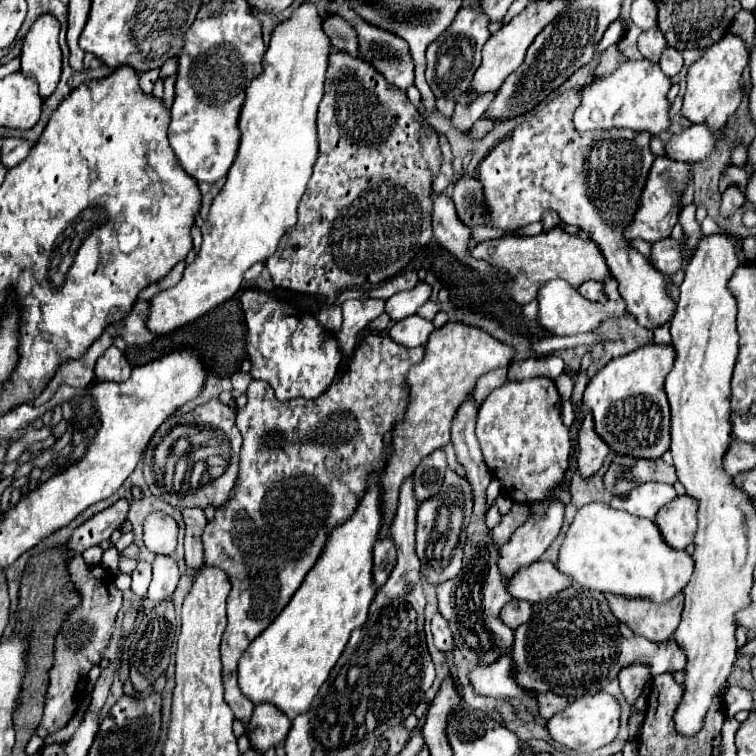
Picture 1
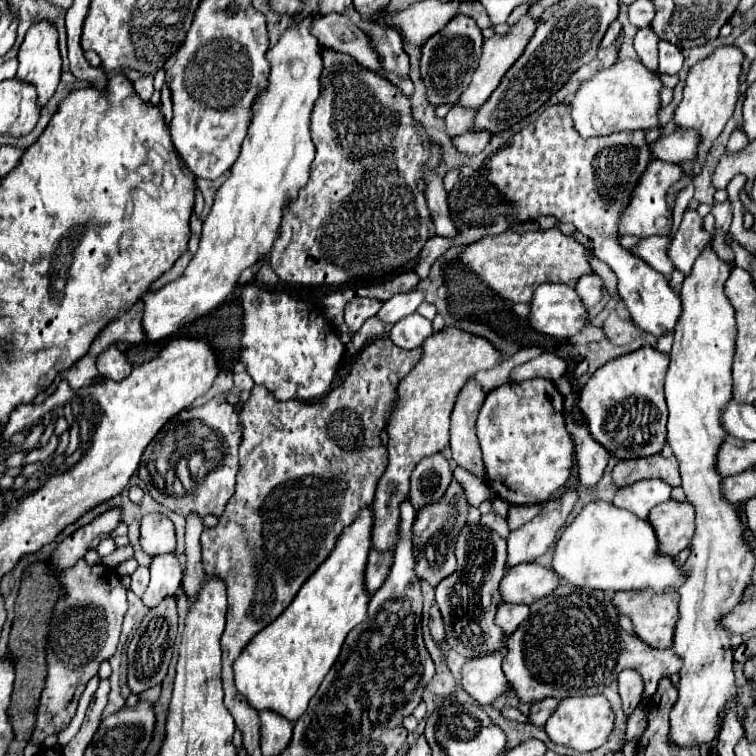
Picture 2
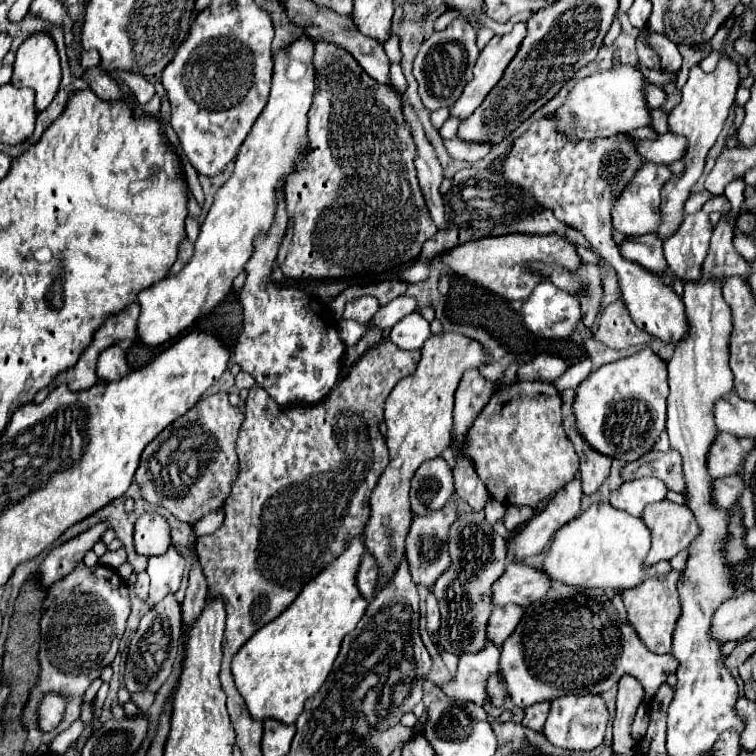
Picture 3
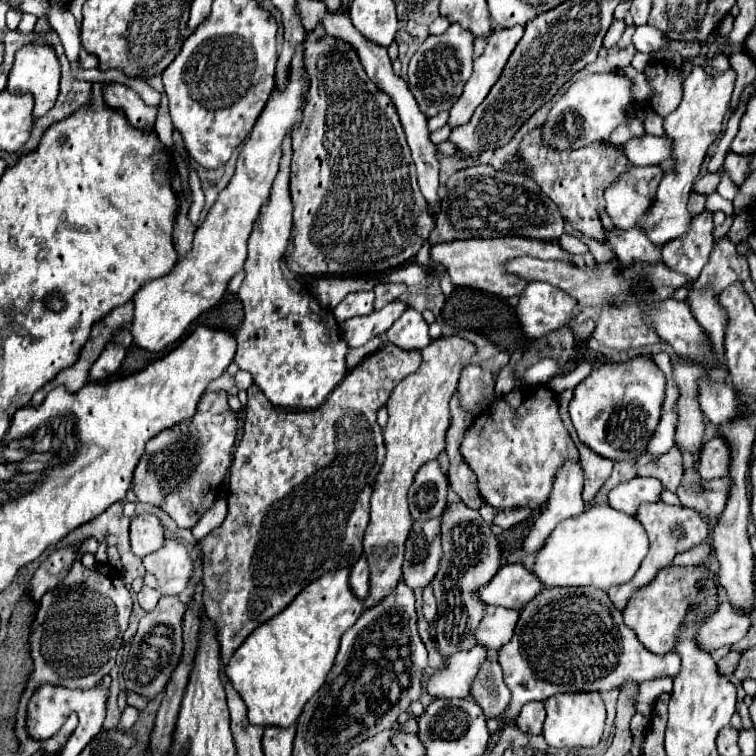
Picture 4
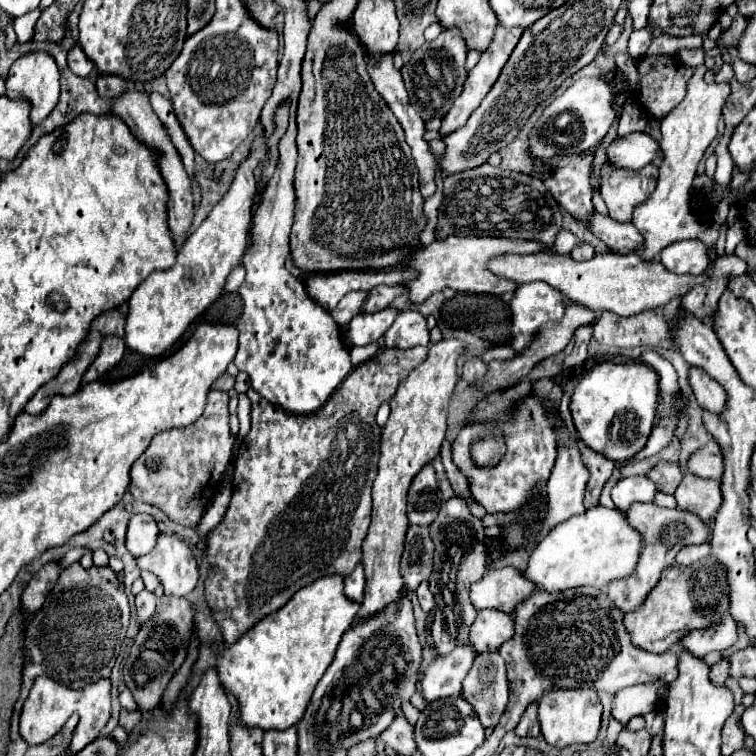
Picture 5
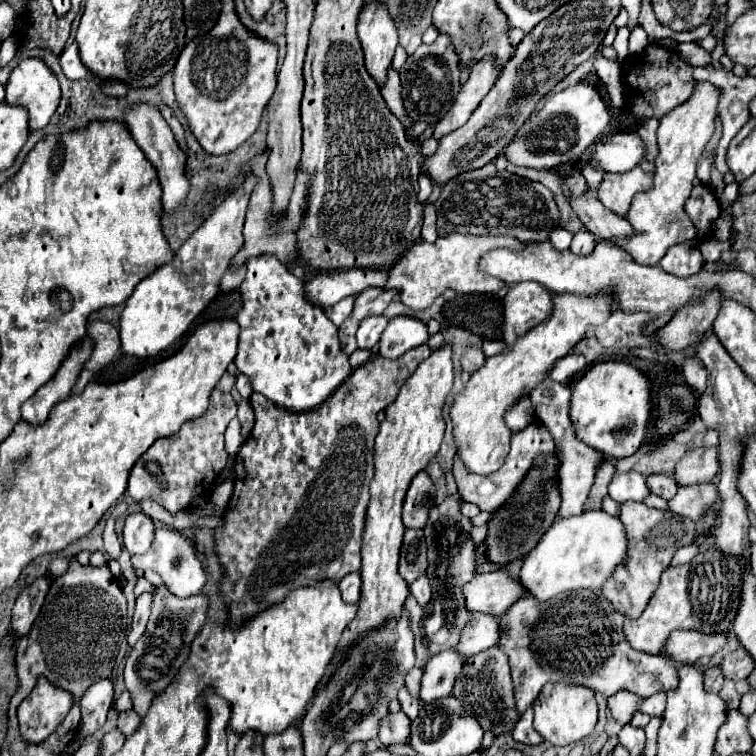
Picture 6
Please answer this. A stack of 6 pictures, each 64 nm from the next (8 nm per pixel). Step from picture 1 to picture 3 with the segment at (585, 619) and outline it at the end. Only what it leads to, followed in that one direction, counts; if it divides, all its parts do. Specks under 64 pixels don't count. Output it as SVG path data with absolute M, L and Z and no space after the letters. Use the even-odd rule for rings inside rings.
M552 584L546 596L532 602L514 634L502 644L500 670L518 708L550 702L564 694L600 694L624 674L638 678L652 698L678 662L672 654L654 654L630 624L620 624L610 596L600 588Z

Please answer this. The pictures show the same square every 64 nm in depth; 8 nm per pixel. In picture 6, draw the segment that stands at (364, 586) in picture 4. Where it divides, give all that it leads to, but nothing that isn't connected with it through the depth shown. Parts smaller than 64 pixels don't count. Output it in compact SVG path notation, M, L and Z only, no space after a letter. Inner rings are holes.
M358 572L348 574L348 578L340 580L338 588L340 588L340 594L342 594L344 602L358 604L358 598L360 598L360 574Z

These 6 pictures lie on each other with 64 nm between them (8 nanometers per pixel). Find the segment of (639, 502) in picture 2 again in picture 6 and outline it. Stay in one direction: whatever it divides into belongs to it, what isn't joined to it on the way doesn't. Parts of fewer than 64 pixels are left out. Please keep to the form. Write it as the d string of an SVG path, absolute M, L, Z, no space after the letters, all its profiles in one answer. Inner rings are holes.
M634 470L630 472L622 472L622 474L614 474L612 482L610 482L610 496L622 504L628 500L636 500L642 502L646 496L650 496L648 486L646 486L646 478Z

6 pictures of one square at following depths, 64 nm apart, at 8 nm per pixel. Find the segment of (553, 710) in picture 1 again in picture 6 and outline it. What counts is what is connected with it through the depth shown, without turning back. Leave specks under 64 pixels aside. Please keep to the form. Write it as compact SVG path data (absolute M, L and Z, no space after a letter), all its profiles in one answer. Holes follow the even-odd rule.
M528 708L528 710L522 714L520 722L516 724L516 728L514 728L514 732L512 732L512 738L514 738L516 742L528 744L528 746L536 746L536 744L542 742L540 734L536 734L536 730L534 730L534 726L532 726L532 708Z

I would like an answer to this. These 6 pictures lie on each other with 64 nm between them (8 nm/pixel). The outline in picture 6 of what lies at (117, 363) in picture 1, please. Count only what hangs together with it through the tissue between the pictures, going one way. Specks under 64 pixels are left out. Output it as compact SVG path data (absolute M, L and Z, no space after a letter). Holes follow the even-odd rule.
M94 320L88 324L88 332L84 338L92 340L92 354L84 362L82 372L72 388L72 394L80 394L84 386L90 382L90 378L100 372L104 366L108 366L112 360L118 358L120 354L120 338L118 330L106 322L106 320Z

